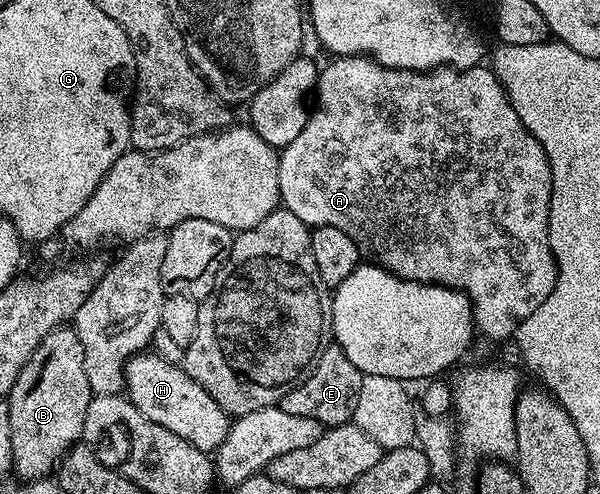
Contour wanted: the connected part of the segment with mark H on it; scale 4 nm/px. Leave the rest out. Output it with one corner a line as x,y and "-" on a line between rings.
154,352
135,354
124,364
124,390
129,402
133,402
154,424
170,428
174,436
182,436
194,448
214,452
226,440
230,425
229,415
224,409
177,363
162,360

